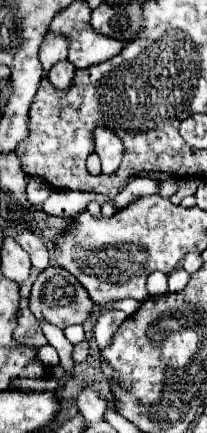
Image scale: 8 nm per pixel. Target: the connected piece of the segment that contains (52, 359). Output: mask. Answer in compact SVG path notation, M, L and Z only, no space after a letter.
M44 345L44 347L38 347L36 349L36 359L40 361L40 365L44 367L54 367L58 365L58 353L52 345Z

